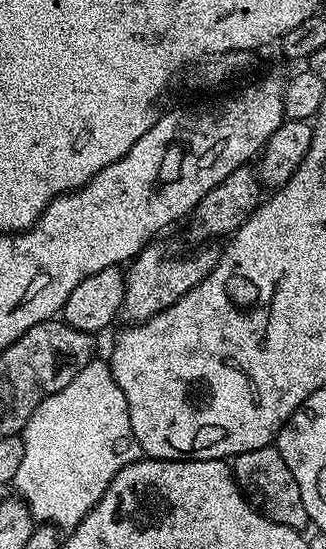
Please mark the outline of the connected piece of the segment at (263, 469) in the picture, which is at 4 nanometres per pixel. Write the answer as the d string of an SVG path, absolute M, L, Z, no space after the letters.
M277 446L264 449L248 449L248 453L235 455L232 460L234 480L242 494L246 496L251 507L276 525L284 525L293 531L303 531L310 523L308 509L304 509L304 501L300 497L300 485L296 485L296 477L292 477L292 469L284 465L284 457L280 457Z

